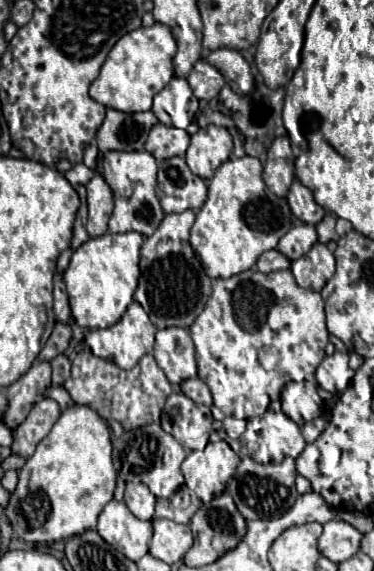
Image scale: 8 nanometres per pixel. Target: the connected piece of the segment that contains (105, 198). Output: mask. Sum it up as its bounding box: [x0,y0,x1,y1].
[87,175,113,237]

